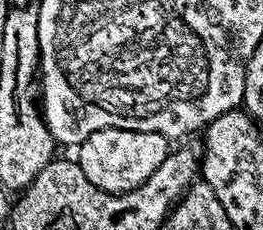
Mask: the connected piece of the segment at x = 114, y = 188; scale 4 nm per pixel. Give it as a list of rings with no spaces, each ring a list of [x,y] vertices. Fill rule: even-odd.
[[[98,130],[86,138],[77,150],[80,168],[97,188],[110,194],[124,194],[137,188],[167,159],[169,139],[157,132],[136,130]]]

